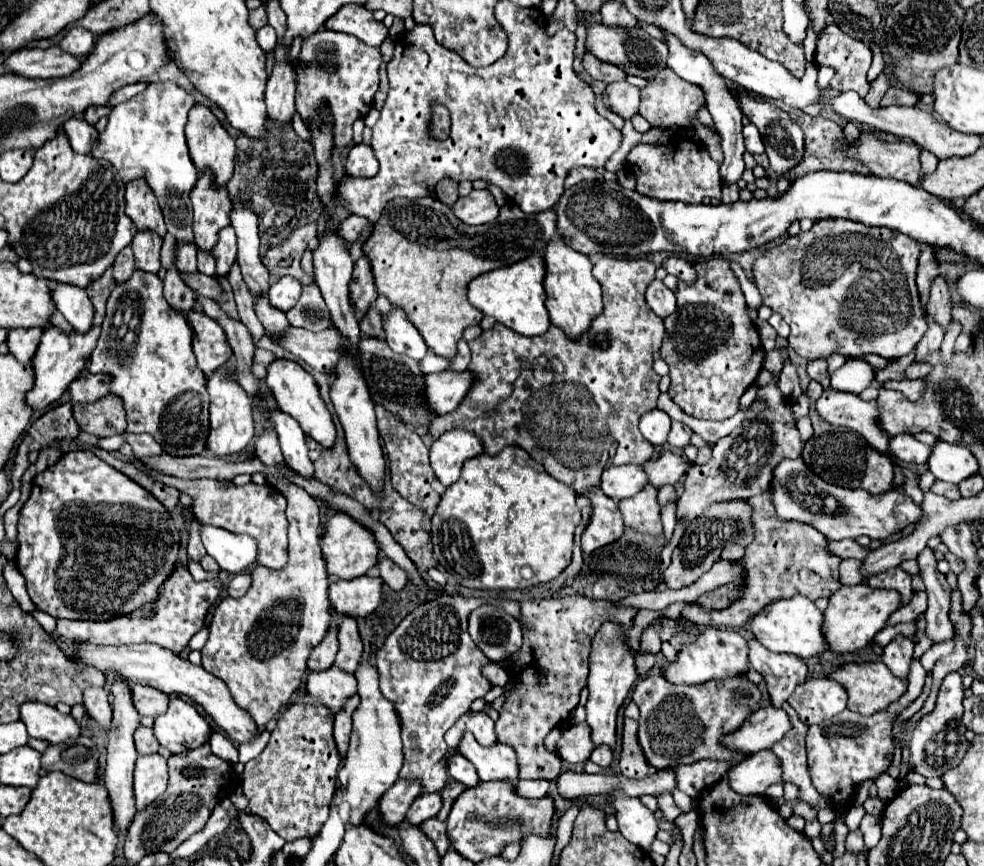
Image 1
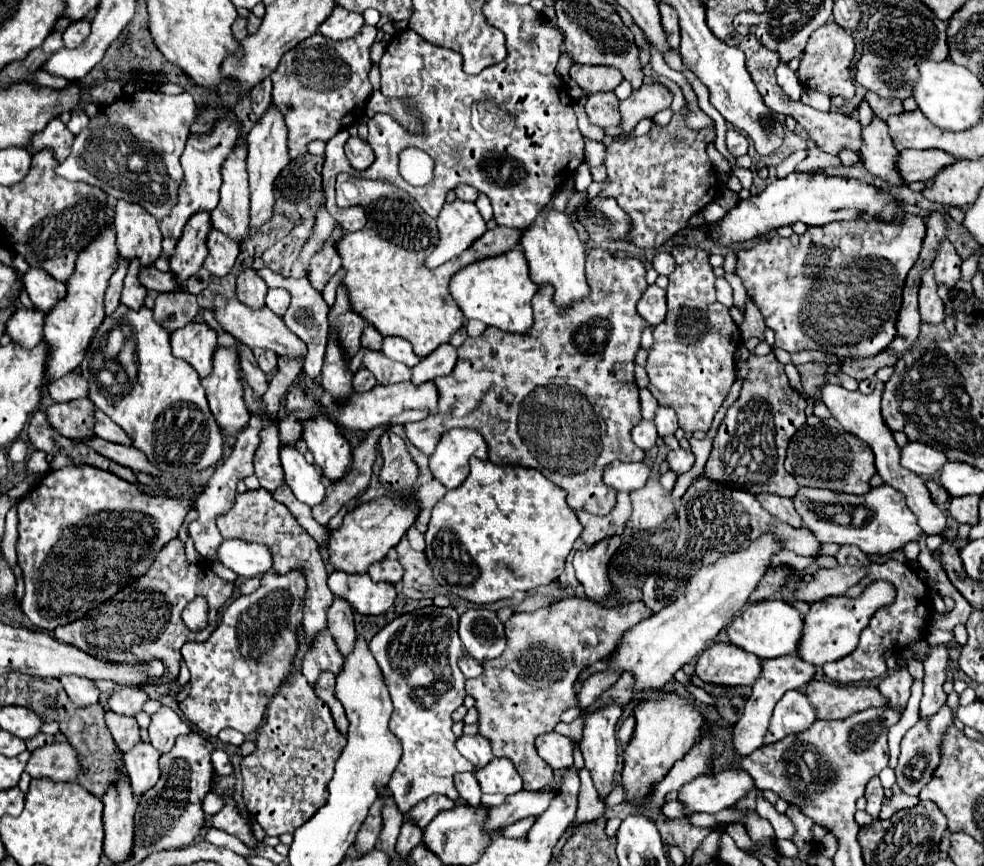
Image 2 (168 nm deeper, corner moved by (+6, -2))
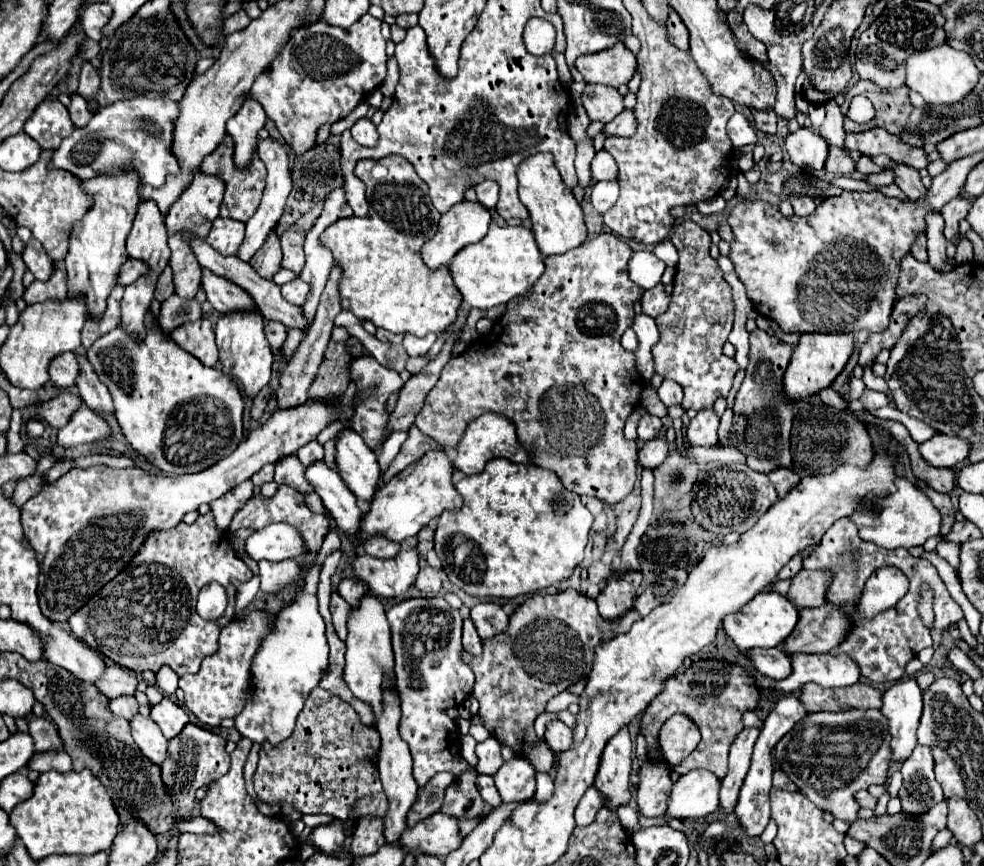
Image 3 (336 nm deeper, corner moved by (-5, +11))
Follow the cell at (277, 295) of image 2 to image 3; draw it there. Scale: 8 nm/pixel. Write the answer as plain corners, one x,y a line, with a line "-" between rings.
293,279
293,281
285,283
285,285
281,285
281,293
283,293
283,297
289,303
303,305
305,303
305,297
309,293
309,285
305,281
301,281
301,279

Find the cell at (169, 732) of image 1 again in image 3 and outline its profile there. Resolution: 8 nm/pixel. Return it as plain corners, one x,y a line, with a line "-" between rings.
163,697
161,703
151,707
151,719
159,725
167,739
173,739
189,723
187,711
169,697

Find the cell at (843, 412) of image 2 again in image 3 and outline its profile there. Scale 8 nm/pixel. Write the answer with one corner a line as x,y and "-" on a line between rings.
865,389
863,395
859,397
859,401
865,405
867,411
875,411
879,407
885,407
889,401
887,401
887,395
881,393
881,391
871,391
871,389

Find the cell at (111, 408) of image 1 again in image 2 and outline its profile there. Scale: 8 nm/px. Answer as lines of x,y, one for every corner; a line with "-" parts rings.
88,398
70,400
64,404
50,404
46,408
48,424
66,438
86,438
92,436
94,422
94,404

